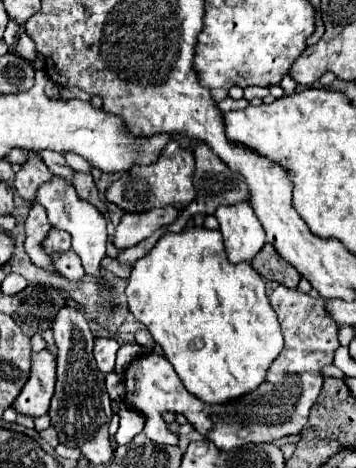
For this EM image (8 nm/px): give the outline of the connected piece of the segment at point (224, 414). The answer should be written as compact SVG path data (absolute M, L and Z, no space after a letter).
M278 285L270 295L270 305L278 315L282 333L284 333L284 349L274 359L268 369L266 381L256 387L256 391L248 391L238 399L210 405L186 391L176 371L154 351L134 359L124 373L126 387L126 405L136 407L144 419L144 433L159 445L177 445L179 437L168 429L162 415L166 411L182 413L188 421L202 433L206 439L216 443L218 449L228 451L232 447L240 447L246 443L270 443L274 439L300 433L308 423L310 407L314 405L320 387L322 375L320 369L334 359L334 351L338 349L338 325L324 311L324 299L310 297L300 289L290 289Z

